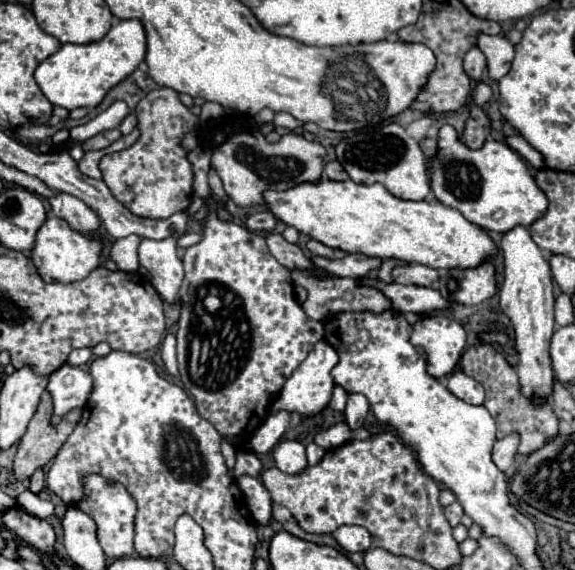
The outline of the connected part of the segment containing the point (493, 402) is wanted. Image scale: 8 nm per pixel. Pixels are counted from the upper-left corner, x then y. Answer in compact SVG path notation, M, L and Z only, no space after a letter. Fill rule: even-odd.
M471 345L461 355L461 369L477 379L485 389L485 407L497 421L497 439L507 437L509 433L519 435L519 453L529 455L537 449L541 449L547 439L555 437L559 431L559 421L551 409L551 403L547 399L531 399L521 393L521 385L517 379L515 369L507 363L503 353L499 353L493 345Z

